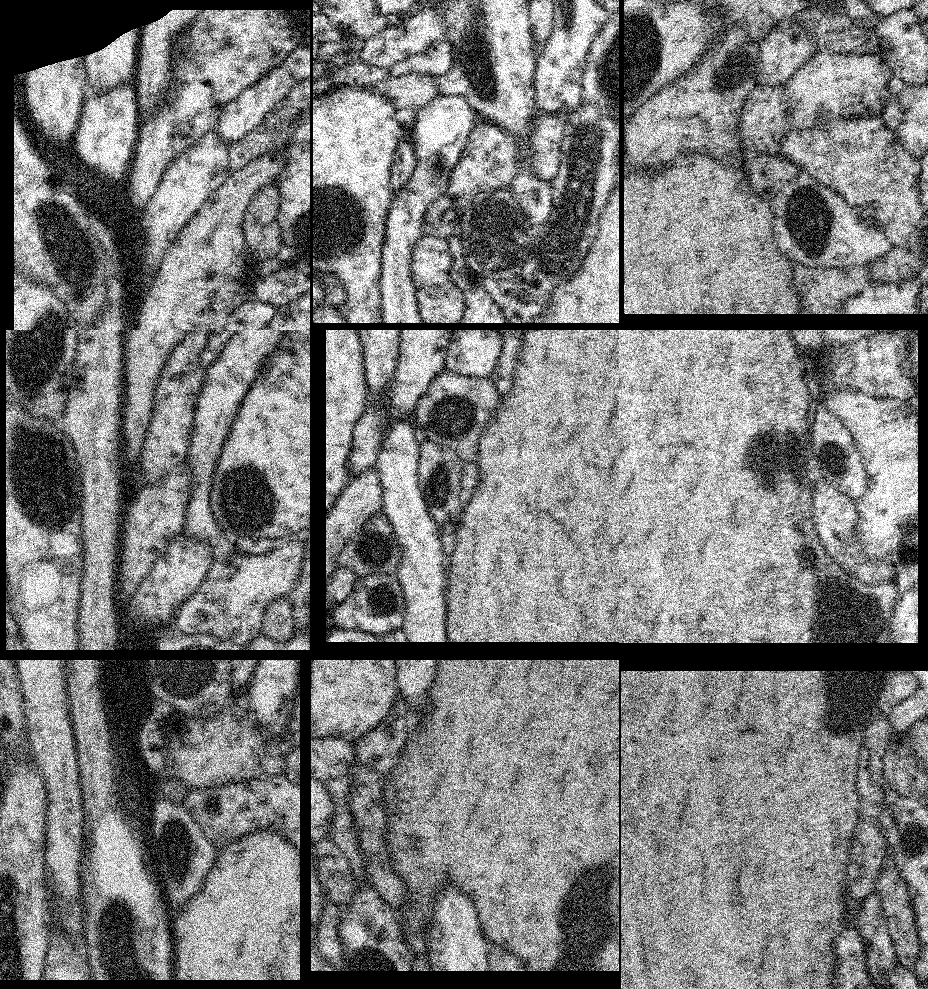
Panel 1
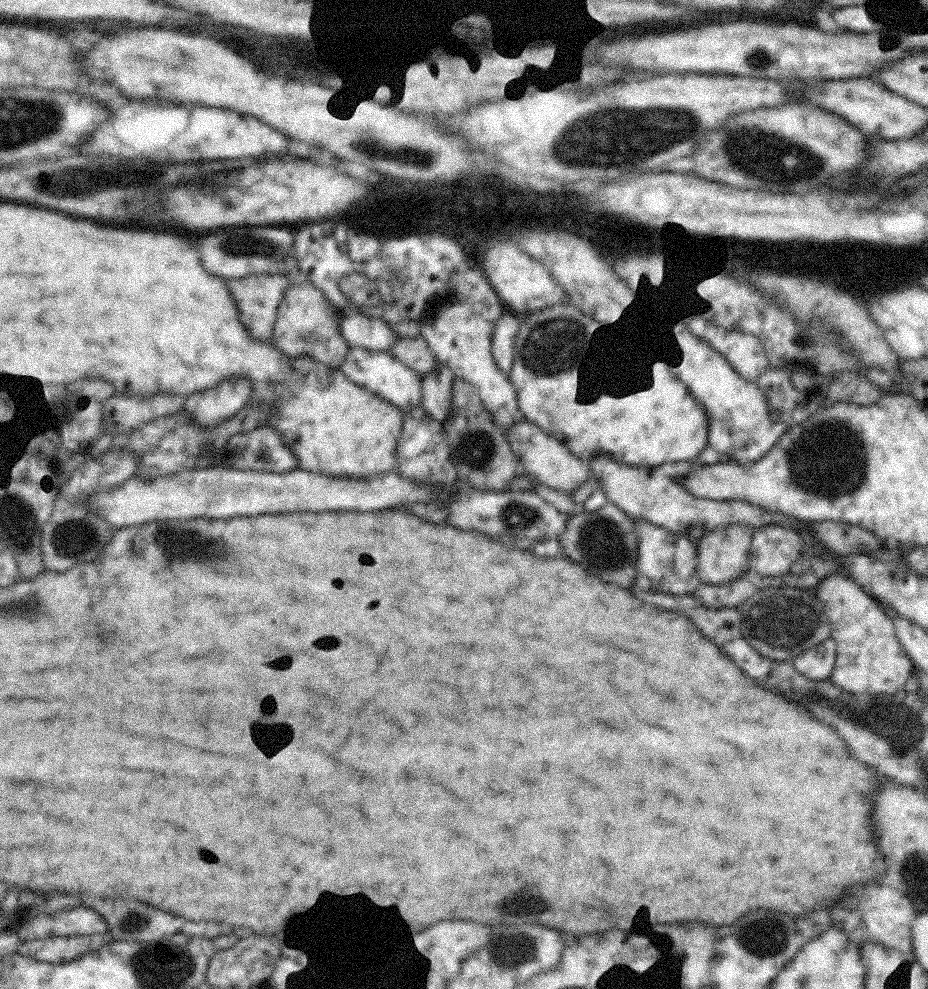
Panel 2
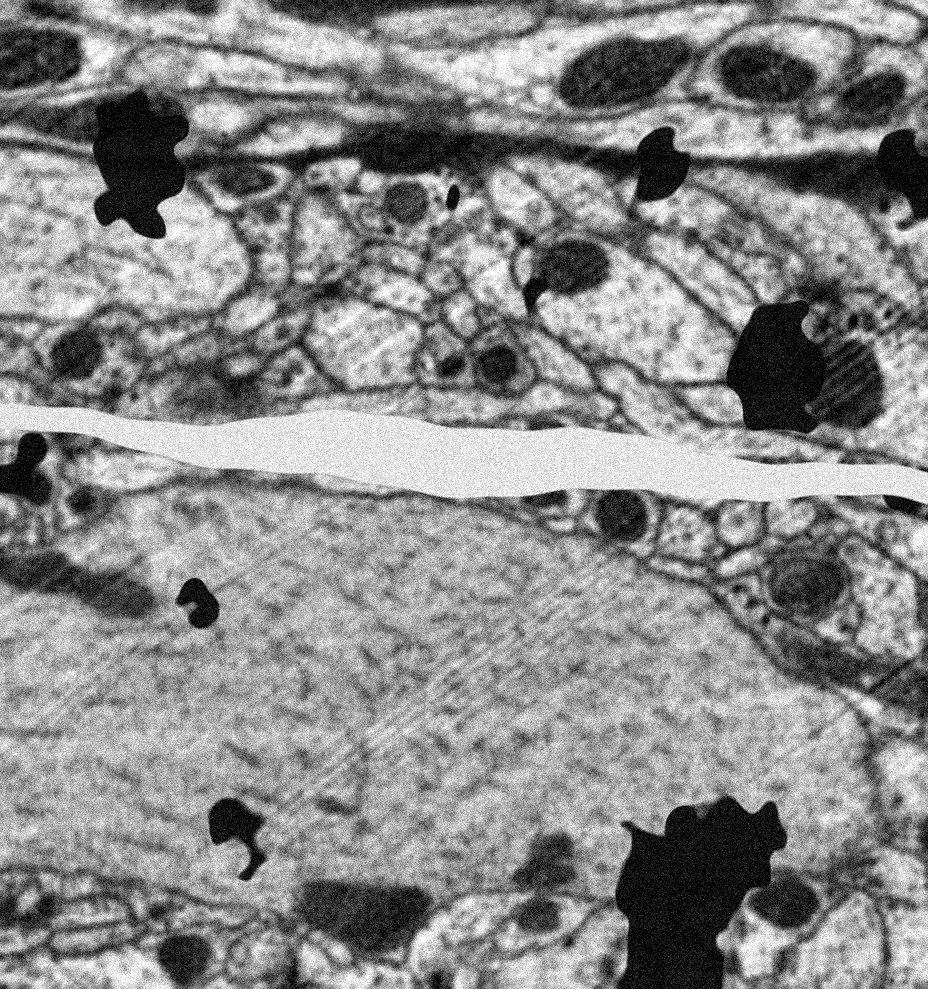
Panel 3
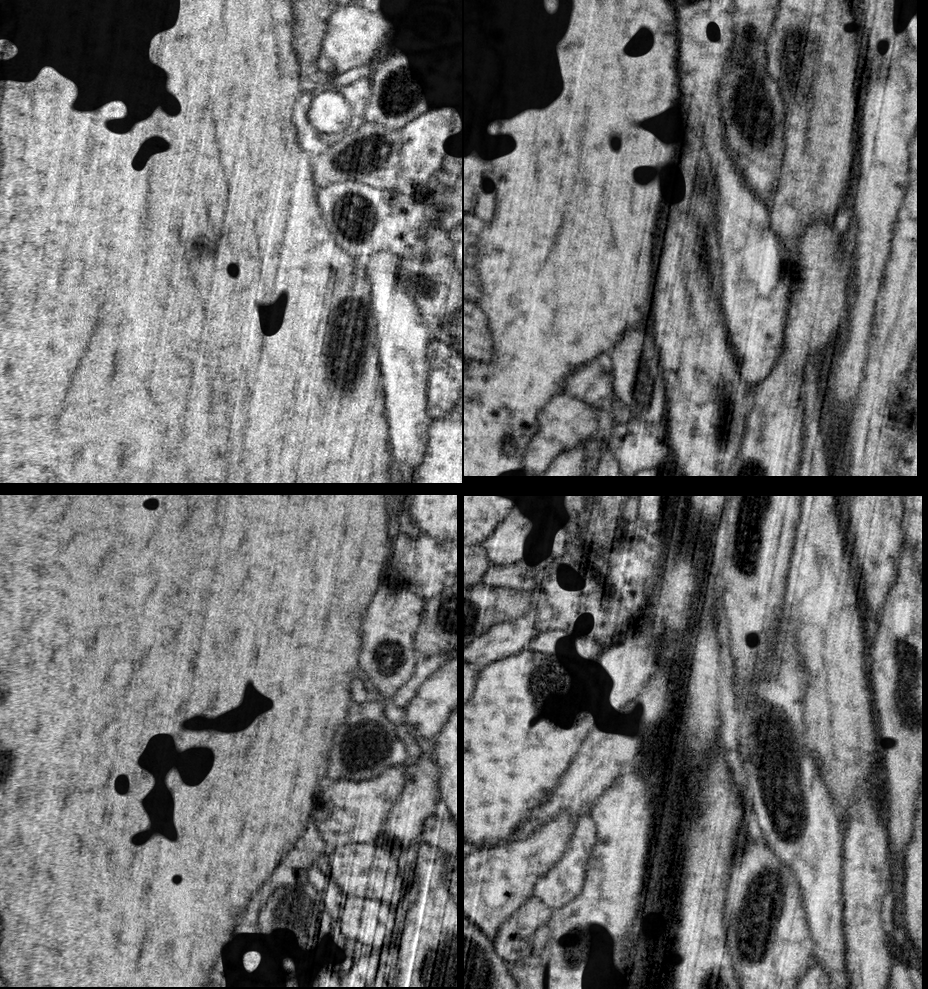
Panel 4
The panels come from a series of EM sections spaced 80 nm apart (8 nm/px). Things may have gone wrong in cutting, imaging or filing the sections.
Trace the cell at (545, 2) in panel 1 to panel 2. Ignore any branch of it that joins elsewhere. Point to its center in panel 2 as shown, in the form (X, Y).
(919, 647)

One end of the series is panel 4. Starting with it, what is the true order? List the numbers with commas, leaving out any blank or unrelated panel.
4, 2, 3, 1

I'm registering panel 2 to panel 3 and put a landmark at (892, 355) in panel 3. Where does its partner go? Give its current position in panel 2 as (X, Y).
(877, 426)

